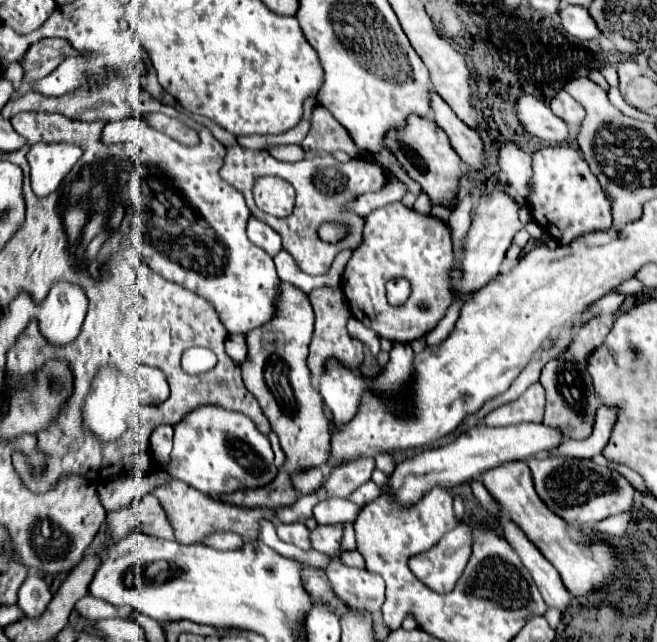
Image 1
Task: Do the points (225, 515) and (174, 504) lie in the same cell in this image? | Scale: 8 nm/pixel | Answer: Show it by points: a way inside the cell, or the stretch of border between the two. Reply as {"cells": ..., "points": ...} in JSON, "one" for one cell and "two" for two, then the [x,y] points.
{"cells":"one","points":[[199,516]]}

